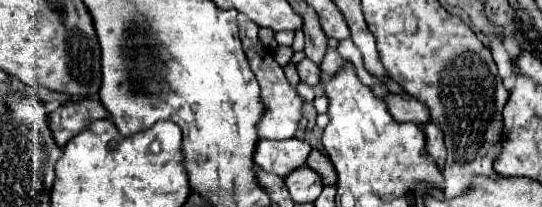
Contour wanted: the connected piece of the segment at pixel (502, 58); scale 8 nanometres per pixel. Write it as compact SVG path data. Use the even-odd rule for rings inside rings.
M493 36L489 45L489 49L496 63L498 75L502 79L510 77L513 74L512 59L505 50L503 43L496 36Z

